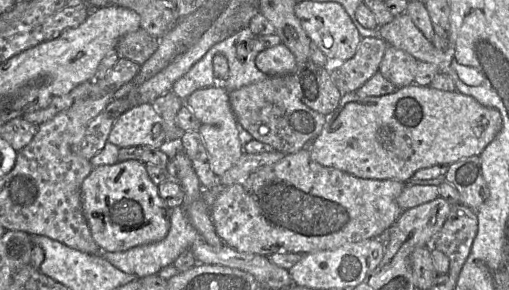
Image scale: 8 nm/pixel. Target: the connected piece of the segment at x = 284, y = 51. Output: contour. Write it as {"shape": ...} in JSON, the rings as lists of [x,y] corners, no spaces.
{"shape":[[[282,43],[260,52],[255,64],[260,71],[269,76],[293,74],[297,69],[295,56]]]}

